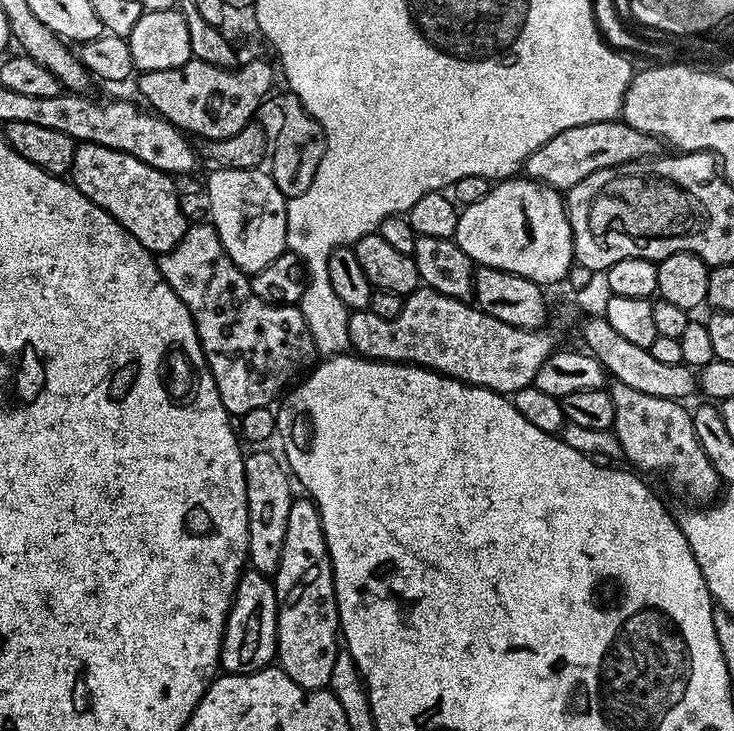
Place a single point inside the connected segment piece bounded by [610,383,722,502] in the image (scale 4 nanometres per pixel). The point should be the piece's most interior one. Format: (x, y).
(655, 434)

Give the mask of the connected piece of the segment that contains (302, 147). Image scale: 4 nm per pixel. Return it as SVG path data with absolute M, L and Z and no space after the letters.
M288 92L276 95L271 95L260 104L256 121L238 134L224 140L191 135L189 140L197 159L212 162L210 164L221 168L258 169L271 176L282 193L291 198L304 193L313 181L324 153L325 138L320 124L309 115L296 96Z

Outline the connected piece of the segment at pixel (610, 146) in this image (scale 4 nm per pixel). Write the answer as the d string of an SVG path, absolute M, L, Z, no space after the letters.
M619 119L590 122L586 126L570 126L570 130L554 134L550 142L538 146L538 150L534 150L534 154L524 160L522 172L527 179L536 180L539 184L546 184L557 190L567 190L578 186L582 178L590 178L590 174L598 170L650 160L659 157L661 152L662 142L658 137L642 134Z

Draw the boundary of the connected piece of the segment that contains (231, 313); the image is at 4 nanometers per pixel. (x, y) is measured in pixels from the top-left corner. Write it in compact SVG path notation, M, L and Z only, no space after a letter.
M193 223L184 231L178 246L163 253L158 263L162 278L166 278L174 294L178 294L186 310L190 310L208 369L222 398L222 406L226 406L226 410L233 417L239 418L250 410L267 408L273 402L279 401L282 393L289 387L288 380L295 381L317 359L316 347L299 307L290 304L267 304L262 298L258 298L252 289L251 279L231 260L210 223Z

